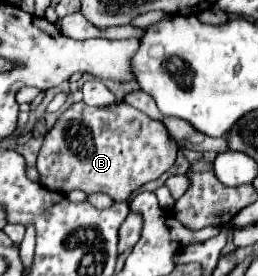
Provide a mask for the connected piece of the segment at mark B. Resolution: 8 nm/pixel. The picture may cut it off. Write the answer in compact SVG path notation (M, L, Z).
M77 102L69 106L47 132L37 156L37 170L49 190L105 192L115 202L121 202L129 200L143 184L167 172L175 156L177 146L169 142L165 126L145 118L139 110L125 106L125 102L121 102L121 106L105 106L105 110L93 110L85 106L85 102Z

